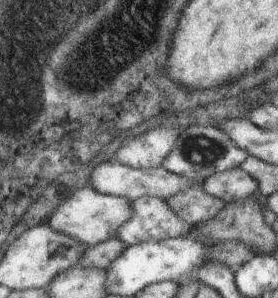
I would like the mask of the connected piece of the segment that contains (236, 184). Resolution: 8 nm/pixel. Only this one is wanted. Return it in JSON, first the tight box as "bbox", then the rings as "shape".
{"bbox":[202,167,259,204],"shape":[[[236,167],[208,176],[202,183],[202,189],[230,204],[258,195],[259,183],[243,169]]]}

